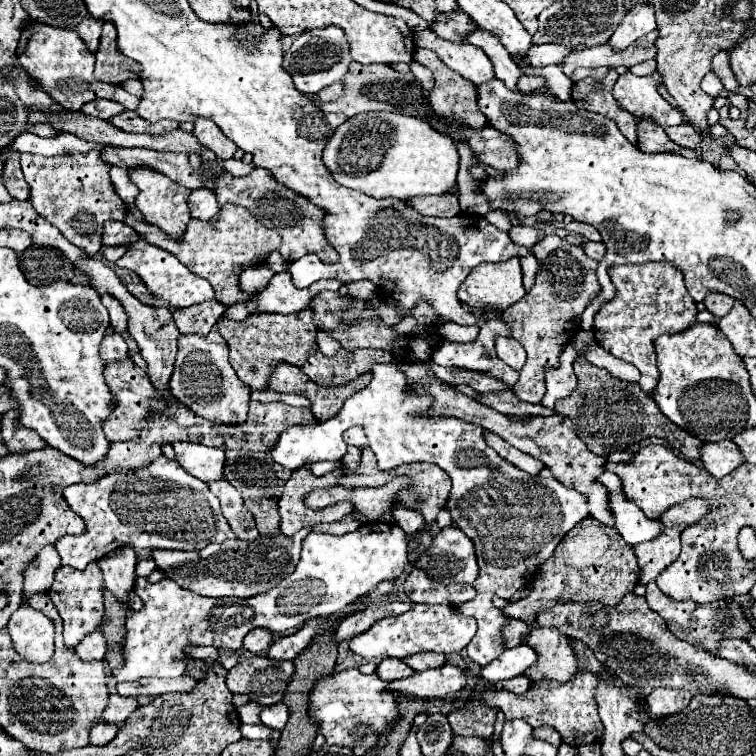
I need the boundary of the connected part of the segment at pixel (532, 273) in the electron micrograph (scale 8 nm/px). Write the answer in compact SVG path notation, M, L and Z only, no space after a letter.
M530 253L530 255L522 257L520 263L522 263L522 273L524 273L524 289L530 291L532 285L534 285L536 273L538 273L538 261L536 261L536 257Z

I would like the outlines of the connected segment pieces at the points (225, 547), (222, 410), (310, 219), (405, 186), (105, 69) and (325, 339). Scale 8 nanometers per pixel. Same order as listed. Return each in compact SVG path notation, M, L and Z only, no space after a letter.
M308 527L296 535L260 535L256 541L224 541L210 543L202 551L162 551L152 553L156 565L174 579L182 589L206 597L240 597L248 599L258 593L274 589L282 579L294 573L300 559L300 543L310 533Z
M212 329L208 335L192 333L178 337L170 393L202 419L236 425L244 423L248 417L250 387L236 377L236 371L228 361L228 343L224 343L224 337L220 337L218 329Z
M254 169L246 177L232 177L230 173L222 175L216 179L214 193L218 195L220 207L224 203L234 203L246 207L262 225L274 229L282 237L280 253L284 261L296 261L302 255L316 253L324 263L332 263L338 259L336 249L328 245L328 239L324 237L324 219L322 219L322 209L318 205L312 205L306 197L300 197L296 191L288 189L286 185L280 185L268 169Z
M360 113L342 123L324 149L324 163L330 169L332 177L350 189L360 189L370 197L396 197L412 199L418 195L436 195L456 187L458 173L458 151L454 141L448 135L432 129L426 121L412 115L398 113Z
M110 21L104 23L104 29L102 29L100 47L96 51L94 75L104 83L114 83L114 85L122 85L124 81L140 75L140 65L136 65L136 61L132 61L130 57L124 57L116 49L116 25L112 25Z
M318 333L318 347L327 356L333 356L341 348L341 344L328 333Z

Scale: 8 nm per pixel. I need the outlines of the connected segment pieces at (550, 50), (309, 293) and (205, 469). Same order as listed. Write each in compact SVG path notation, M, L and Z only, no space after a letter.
M536 45L526 53L526 61L534 67L546 67L546 65L562 65L564 57L574 53L576 49L566 49L566 45Z
M286 271L276 273L266 285L266 289L258 293L256 301L248 305L238 303L234 307L228 307L224 317L234 319L234 321L244 321L252 313L284 313L284 315L298 313L298 311L310 309L312 297L316 297L316 293L326 291L326 289L338 291L340 287L342 283L336 279L320 279L306 289L298 289L296 285L292 285L290 273Z
M174 443L176 461L194 477L204 483L224 479L224 451L216 447L206 447L200 443Z

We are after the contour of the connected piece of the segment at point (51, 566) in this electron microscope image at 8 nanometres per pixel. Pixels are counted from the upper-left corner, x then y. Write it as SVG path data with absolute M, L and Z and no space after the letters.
M46 545L40 553L32 559L32 565L24 571L24 597L26 601L40 591L48 591L54 581L54 571L60 567L60 555L56 553L54 545Z

